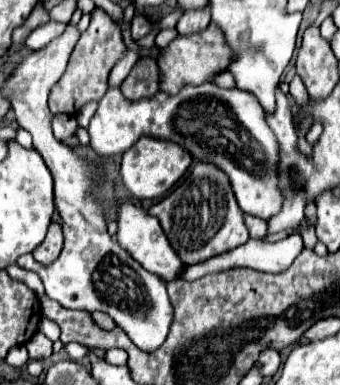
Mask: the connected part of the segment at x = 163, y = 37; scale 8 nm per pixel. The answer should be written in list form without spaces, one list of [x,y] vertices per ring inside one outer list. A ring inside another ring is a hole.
[[[162,29],[155,38],[155,44],[160,48],[165,48],[177,35],[176,29]]]

